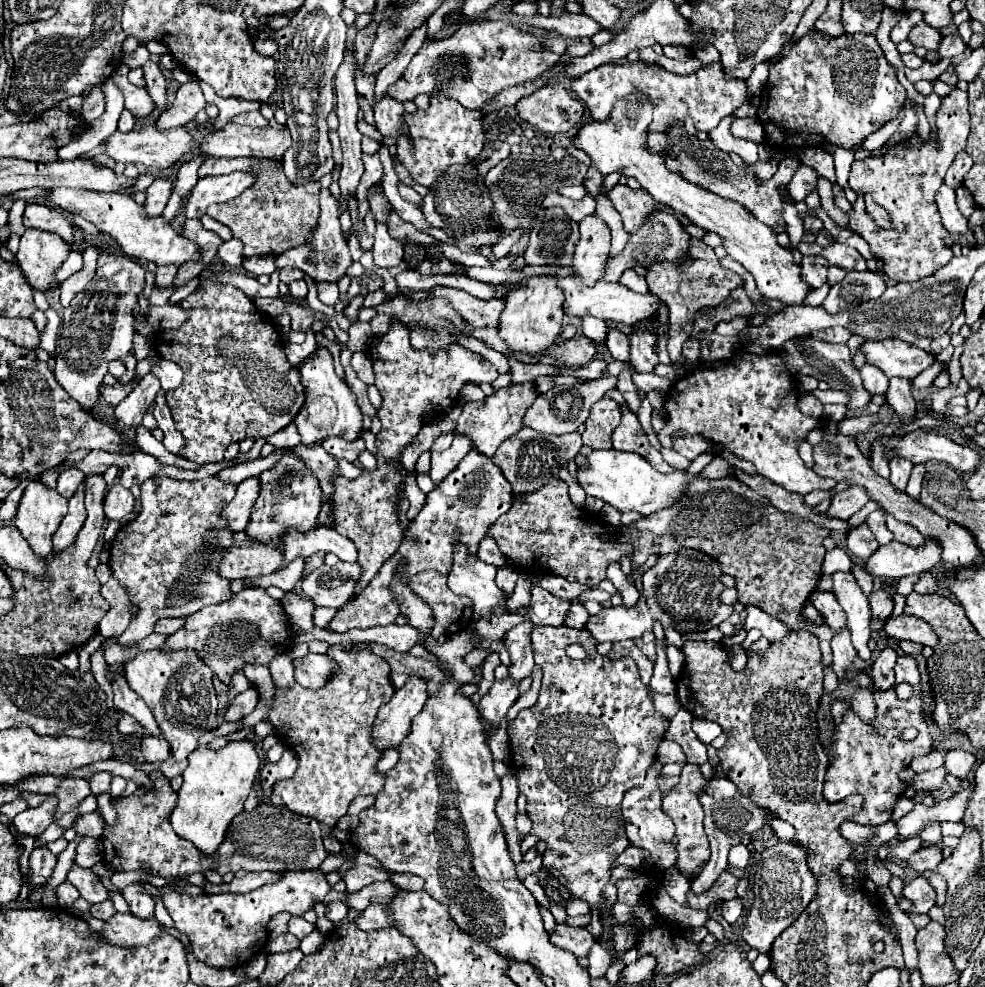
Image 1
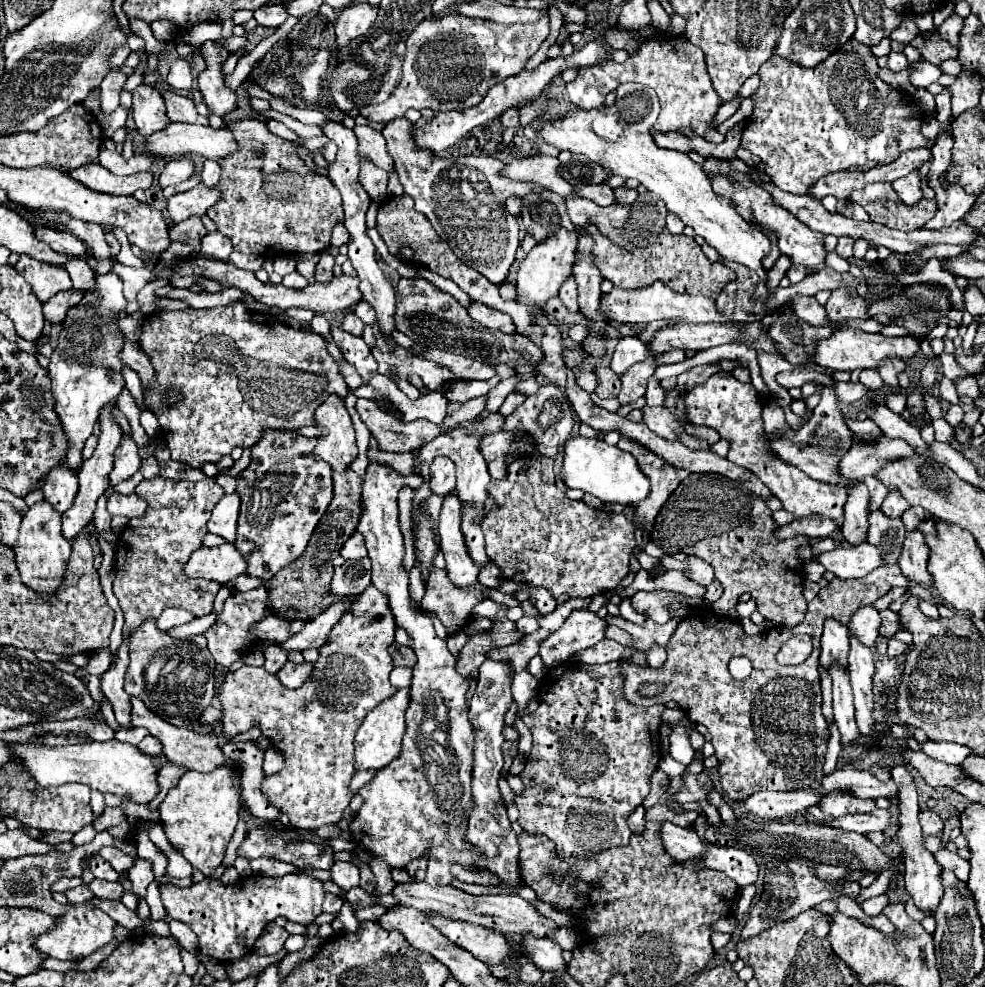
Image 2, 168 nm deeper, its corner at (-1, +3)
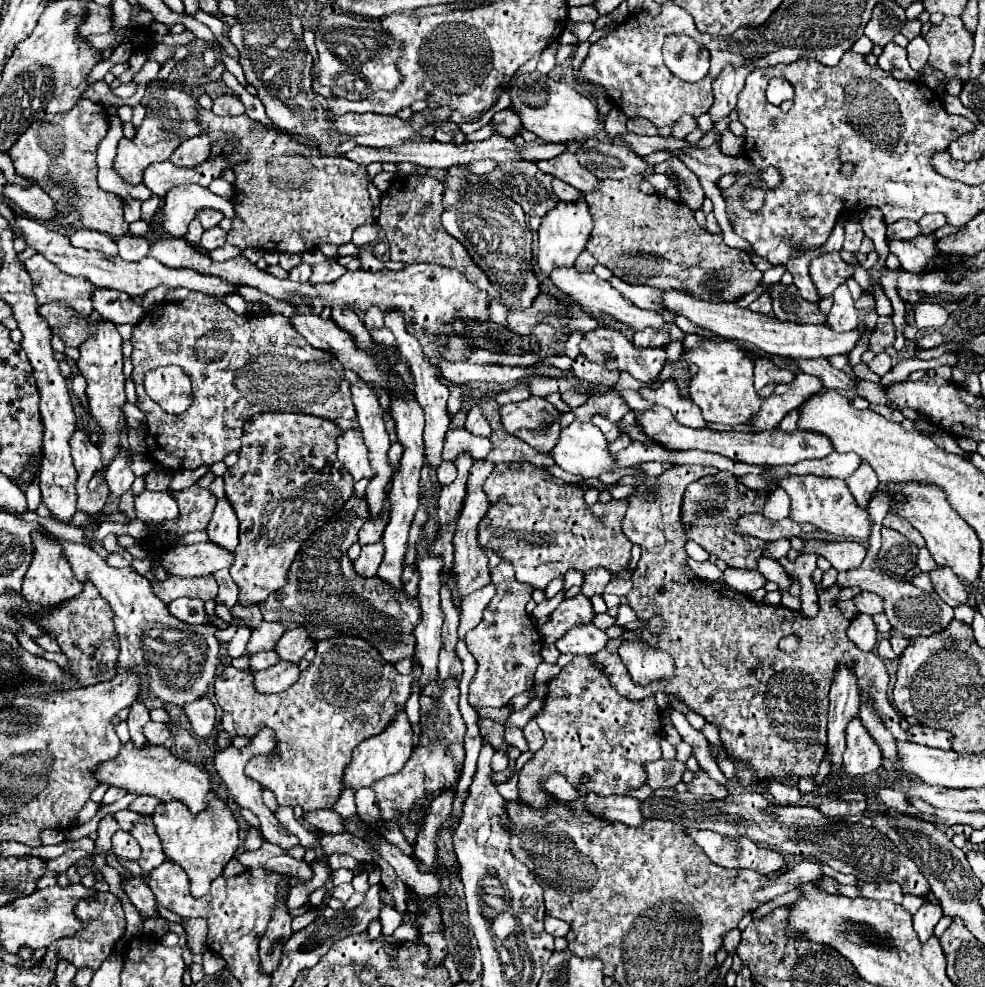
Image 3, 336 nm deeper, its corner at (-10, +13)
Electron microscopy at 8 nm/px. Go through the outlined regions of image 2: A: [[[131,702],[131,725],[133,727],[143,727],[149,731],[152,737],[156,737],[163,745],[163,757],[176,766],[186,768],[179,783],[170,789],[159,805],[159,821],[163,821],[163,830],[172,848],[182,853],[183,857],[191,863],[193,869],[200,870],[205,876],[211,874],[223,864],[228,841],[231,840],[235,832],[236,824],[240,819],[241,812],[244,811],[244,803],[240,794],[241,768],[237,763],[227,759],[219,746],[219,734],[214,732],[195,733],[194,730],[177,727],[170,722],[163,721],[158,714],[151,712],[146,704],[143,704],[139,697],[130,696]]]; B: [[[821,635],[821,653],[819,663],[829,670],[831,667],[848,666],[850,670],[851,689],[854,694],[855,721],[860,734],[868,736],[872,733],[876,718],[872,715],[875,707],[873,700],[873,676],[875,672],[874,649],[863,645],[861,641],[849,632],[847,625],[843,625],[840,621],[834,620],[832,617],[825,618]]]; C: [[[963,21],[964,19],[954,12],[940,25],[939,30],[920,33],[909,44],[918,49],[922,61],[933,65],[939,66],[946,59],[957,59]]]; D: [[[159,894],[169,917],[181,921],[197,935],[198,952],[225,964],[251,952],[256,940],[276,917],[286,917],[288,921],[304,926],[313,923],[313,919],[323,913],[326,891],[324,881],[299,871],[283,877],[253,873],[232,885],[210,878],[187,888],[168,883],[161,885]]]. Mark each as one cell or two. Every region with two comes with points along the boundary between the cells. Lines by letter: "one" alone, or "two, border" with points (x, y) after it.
A: two, border (237, 766), (222, 764), (207, 772), (194, 769), (187, 770)
B: two, border (850, 633), (848, 635), (847, 665)
C: two, border (938, 30), (951, 45), (958, 48)
D: one

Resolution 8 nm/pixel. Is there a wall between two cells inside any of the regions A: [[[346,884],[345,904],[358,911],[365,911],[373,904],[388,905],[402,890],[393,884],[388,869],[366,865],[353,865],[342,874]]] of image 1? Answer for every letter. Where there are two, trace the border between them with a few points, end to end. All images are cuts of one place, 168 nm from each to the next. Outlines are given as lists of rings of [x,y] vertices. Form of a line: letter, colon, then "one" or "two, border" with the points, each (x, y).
A: two, border (389, 879), (372, 881), (358, 891), (346, 893)

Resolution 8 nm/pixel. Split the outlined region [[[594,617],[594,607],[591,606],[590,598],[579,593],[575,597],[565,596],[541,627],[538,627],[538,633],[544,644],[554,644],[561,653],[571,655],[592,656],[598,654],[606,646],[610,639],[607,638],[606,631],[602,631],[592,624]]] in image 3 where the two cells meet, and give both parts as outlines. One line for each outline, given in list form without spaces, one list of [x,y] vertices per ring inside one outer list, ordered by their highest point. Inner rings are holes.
[[[583,593],[575,597],[565,596],[557,609],[549,615],[546,623],[538,627],[538,633],[544,644],[555,644],[572,627],[592,623],[593,617],[594,607],[591,606],[590,598]]]
[[[584,623],[566,631],[566,634],[557,639],[554,645],[564,654],[591,657],[593,654],[601,652],[609,640],[605,630],[598,629],[592,623]]]

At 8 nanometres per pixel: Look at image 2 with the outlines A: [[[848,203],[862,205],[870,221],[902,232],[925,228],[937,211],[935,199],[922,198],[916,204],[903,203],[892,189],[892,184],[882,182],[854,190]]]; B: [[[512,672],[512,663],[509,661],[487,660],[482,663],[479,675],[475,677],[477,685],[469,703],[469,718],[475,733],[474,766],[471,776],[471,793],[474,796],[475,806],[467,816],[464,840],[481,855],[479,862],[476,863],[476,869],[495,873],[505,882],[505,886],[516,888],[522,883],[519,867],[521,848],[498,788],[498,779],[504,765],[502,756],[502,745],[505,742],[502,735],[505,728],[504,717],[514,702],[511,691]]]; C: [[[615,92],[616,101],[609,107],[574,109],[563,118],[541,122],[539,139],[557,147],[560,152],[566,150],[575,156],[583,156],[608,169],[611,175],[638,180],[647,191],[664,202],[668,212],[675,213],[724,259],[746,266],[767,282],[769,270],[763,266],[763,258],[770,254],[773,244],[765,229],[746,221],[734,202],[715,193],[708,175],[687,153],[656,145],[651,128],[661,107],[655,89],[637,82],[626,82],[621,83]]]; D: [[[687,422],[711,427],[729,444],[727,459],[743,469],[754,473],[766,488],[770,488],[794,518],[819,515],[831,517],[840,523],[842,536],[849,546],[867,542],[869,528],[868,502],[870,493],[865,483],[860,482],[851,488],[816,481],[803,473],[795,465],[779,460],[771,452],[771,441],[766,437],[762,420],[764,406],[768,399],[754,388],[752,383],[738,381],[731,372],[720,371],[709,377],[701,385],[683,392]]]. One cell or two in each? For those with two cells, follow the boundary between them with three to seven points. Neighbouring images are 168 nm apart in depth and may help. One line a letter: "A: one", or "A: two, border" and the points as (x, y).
A: one
B: one
C: one
D: two, border (847, 488), (843, 506), (841, 523)

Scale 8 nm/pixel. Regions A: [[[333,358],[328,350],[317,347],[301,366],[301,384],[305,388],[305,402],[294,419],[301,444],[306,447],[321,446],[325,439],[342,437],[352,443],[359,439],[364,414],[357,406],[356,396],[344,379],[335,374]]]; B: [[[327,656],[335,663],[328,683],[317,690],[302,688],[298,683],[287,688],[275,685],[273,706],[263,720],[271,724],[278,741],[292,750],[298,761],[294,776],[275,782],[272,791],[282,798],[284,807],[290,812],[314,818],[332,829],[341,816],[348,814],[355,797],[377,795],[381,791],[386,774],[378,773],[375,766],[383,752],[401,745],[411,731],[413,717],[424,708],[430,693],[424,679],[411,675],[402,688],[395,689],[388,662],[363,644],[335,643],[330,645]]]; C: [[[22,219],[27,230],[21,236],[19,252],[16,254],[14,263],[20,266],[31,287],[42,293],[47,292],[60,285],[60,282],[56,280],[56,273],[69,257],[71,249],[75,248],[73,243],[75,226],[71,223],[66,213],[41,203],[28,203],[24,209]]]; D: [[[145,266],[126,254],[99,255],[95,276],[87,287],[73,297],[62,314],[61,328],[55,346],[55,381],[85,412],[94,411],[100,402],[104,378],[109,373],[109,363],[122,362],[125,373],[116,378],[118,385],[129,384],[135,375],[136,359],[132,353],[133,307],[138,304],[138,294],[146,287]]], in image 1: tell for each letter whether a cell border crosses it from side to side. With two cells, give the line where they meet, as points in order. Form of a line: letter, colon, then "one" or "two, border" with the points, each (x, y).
A: one
B: two, border (395, 689), (390, 698), (378, 708), (369, 726), (370, 742), (381, 753)
C: two, border (27, 228), (32, 227), (56, 234), (72, 247)
D: one

